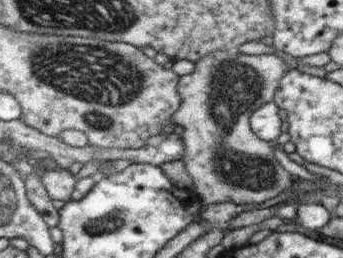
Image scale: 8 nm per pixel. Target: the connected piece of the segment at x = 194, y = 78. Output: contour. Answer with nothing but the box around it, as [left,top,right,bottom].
[174,48,290,205]

